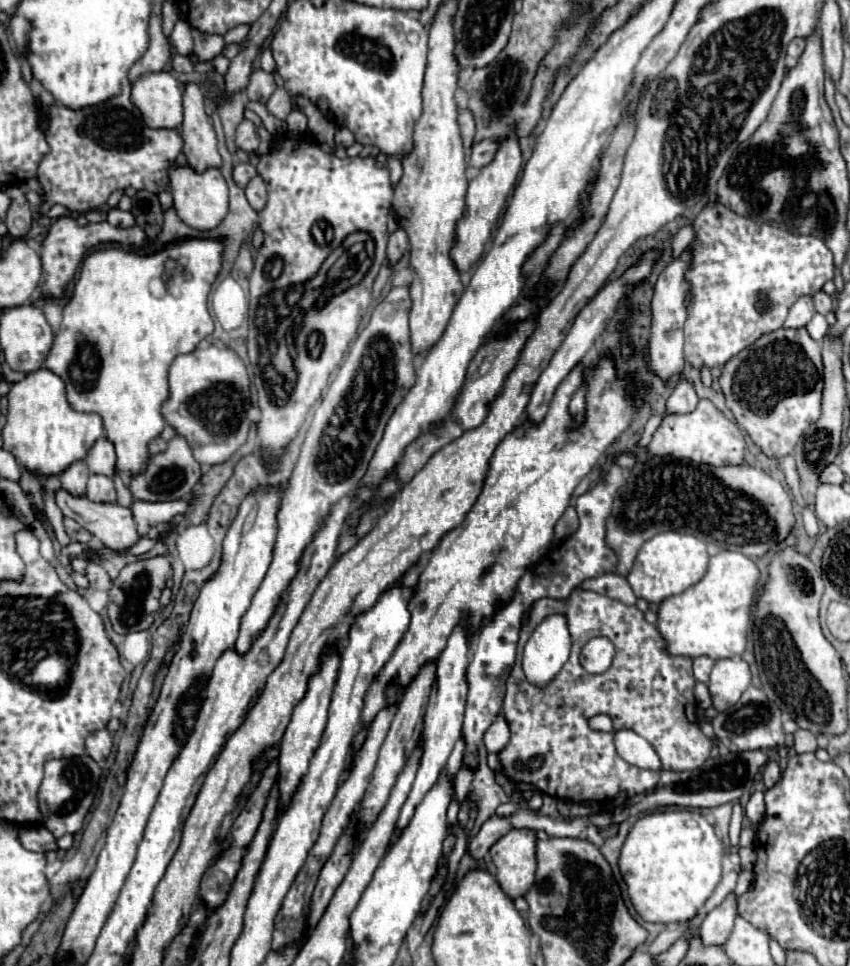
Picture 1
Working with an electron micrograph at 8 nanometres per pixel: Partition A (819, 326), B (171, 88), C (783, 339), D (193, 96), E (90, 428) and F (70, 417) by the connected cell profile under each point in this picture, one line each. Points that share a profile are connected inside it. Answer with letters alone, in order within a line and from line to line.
A
B
C
D
E F

